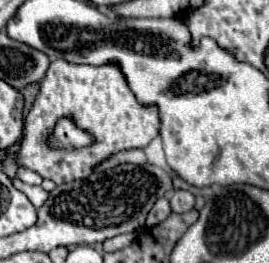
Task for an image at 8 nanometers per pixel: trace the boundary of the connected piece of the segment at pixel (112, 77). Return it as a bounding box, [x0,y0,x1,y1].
[17,60,159,184]

